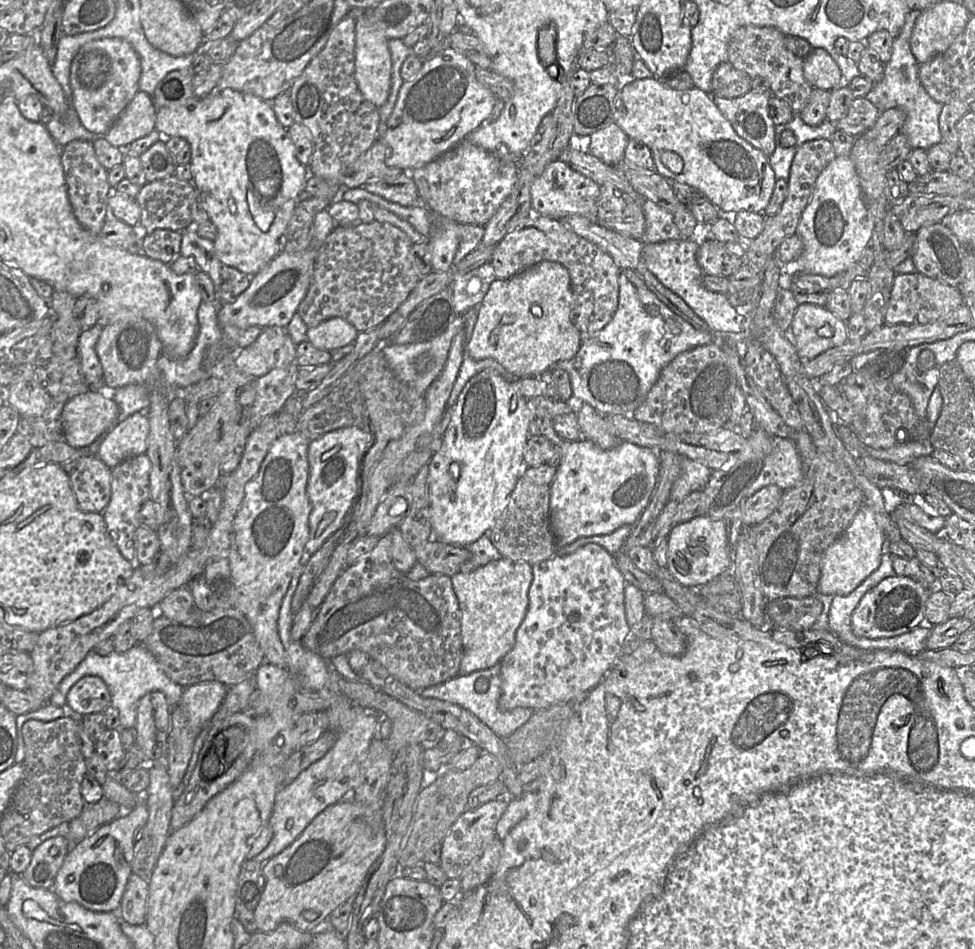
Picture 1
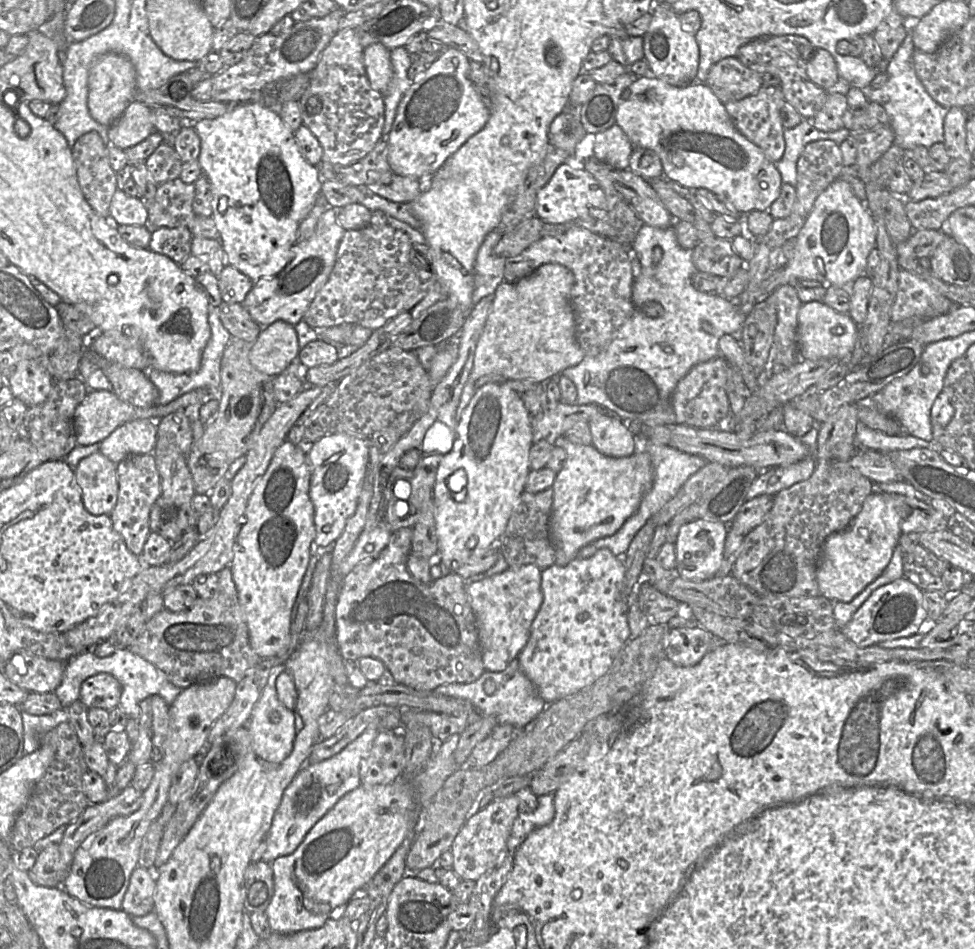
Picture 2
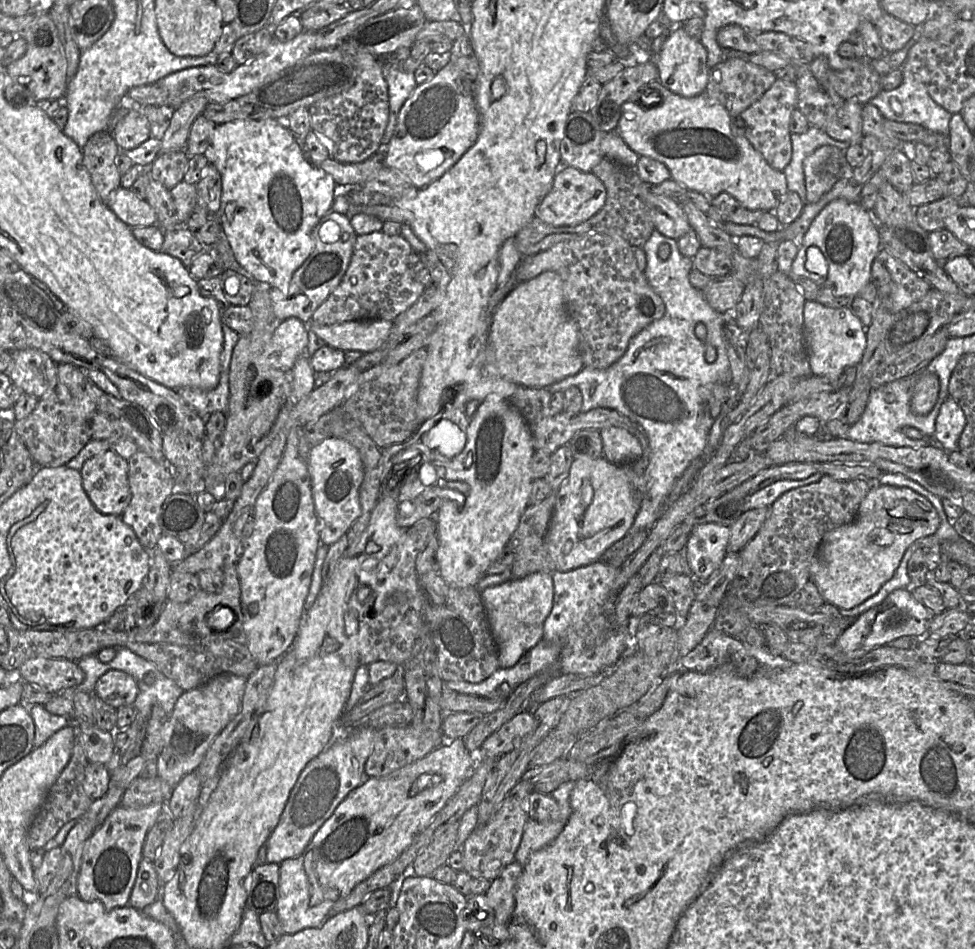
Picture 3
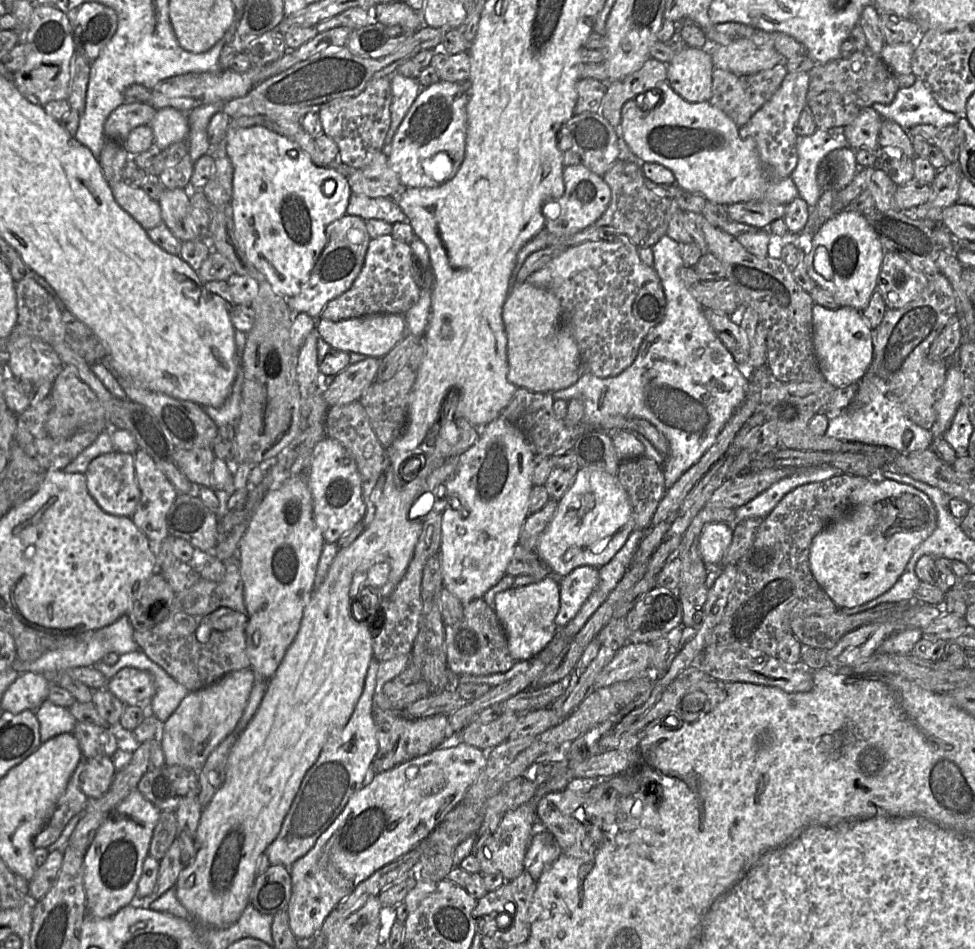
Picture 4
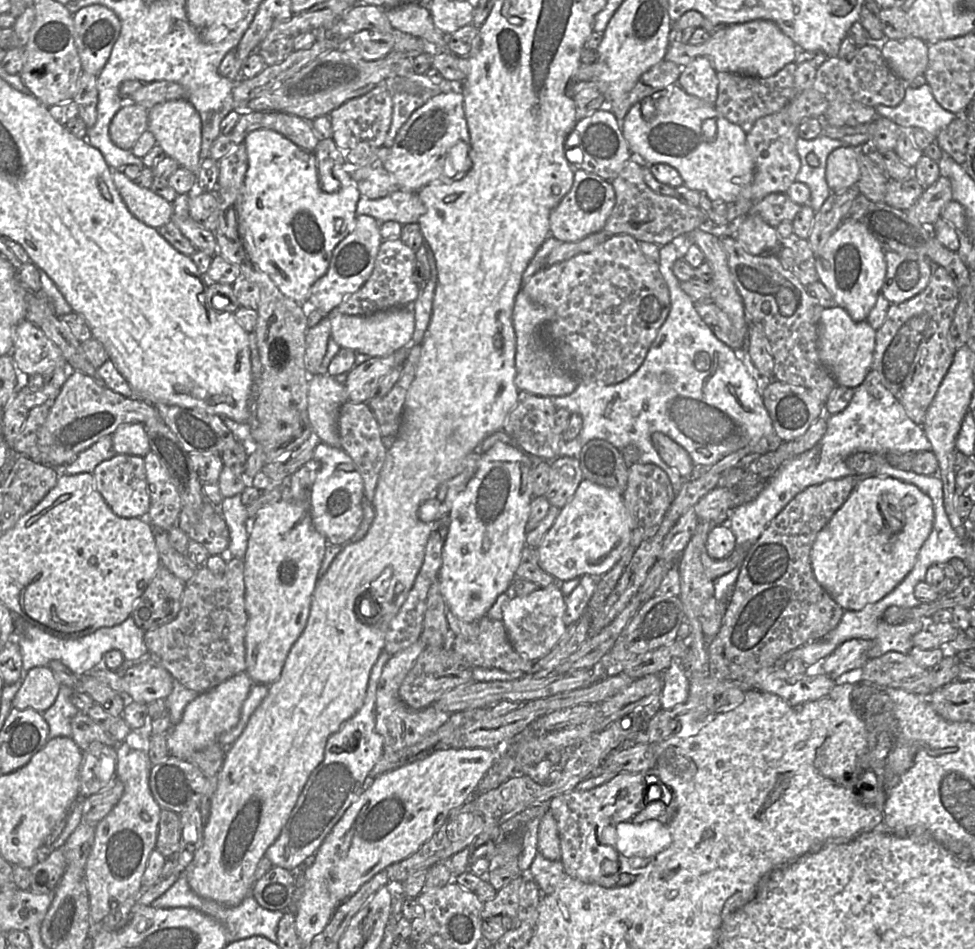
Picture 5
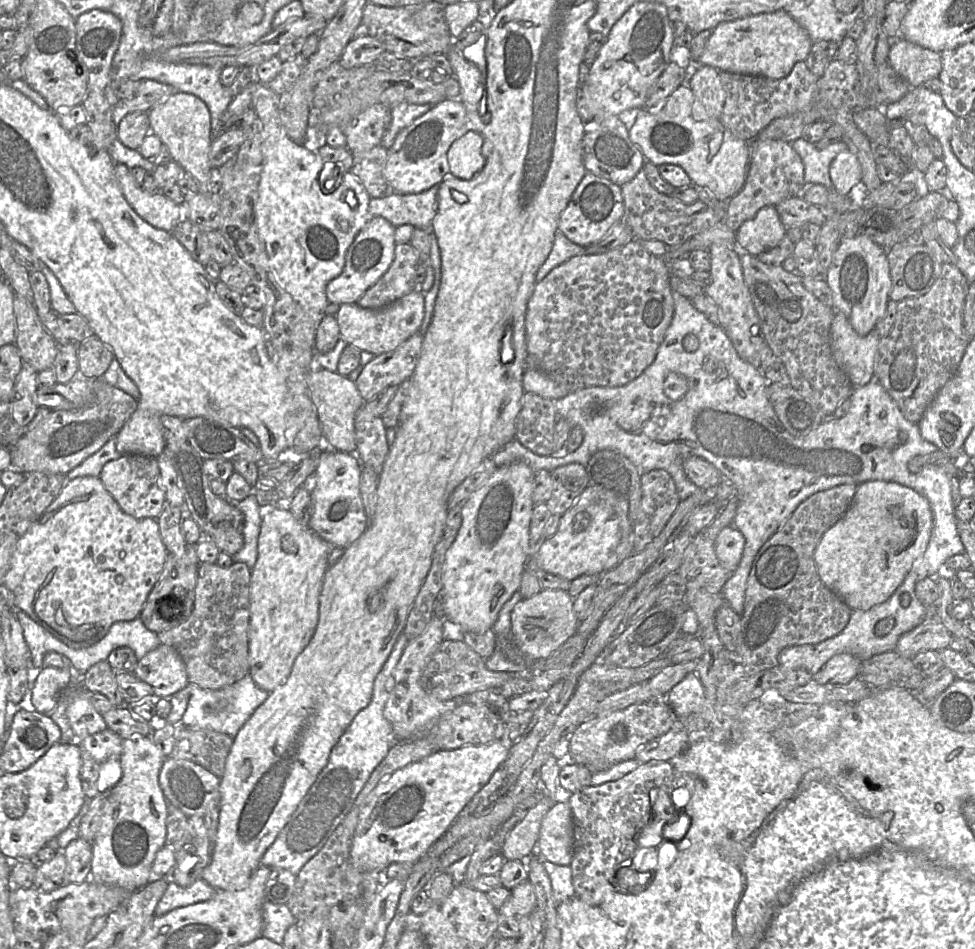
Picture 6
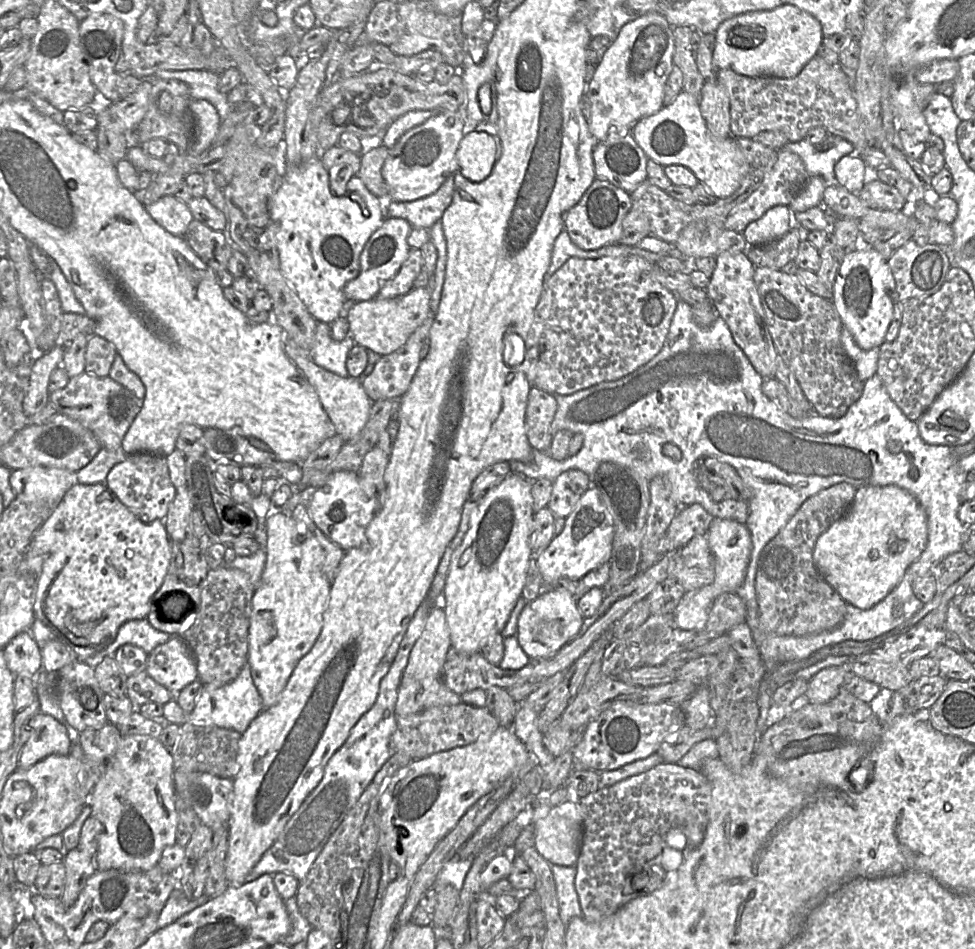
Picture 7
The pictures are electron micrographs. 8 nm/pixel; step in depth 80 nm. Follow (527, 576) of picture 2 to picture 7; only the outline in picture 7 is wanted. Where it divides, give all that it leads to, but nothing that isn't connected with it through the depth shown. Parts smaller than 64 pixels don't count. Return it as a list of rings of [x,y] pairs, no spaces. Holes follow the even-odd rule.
[[[543,590],[522,609],[517,621],[516,638],[530,659],[549,658],[578,634],[583,621],[577,597],[558,590]]]

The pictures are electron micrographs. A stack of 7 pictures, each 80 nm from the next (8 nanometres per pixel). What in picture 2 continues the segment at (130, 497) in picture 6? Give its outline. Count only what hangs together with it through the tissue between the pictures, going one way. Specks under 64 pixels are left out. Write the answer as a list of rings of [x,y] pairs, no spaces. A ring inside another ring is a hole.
[[[98,452],[82,459],[74,472],[87,511],[94,515],[109,515],[119,491],[117,464]]]

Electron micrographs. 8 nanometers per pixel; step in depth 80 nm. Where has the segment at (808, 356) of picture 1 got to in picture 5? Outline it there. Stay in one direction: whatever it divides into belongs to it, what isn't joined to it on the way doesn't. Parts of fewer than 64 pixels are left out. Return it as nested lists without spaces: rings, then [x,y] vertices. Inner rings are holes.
[[[840,307],[823,308],[818,325],[819,358],[838,386],[857,388],[872,369],[876,331],[867,321],[856,322]]]

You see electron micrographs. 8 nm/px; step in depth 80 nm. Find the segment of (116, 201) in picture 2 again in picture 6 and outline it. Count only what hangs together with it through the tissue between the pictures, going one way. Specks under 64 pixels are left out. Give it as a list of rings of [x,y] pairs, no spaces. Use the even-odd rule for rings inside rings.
[[[114,164],[115,179],[125,199],[134,211],[147,223],[157,229],[171,232],[184,217],[181,205],[174,203],[161,193],[146,192],[138,185],[130,168]]]

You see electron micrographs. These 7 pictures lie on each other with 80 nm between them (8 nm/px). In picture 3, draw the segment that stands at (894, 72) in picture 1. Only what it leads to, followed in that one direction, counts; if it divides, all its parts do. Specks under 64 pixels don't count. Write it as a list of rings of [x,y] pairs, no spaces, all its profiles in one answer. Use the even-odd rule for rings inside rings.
[[[905,63],[901,66],[900,70],[903,74],[901,85],[892,90],[882,90],[869,103],[877,107],[888,120],[918,124],[932,132],[948,135],[952,114],[933,101],[924,84]]]

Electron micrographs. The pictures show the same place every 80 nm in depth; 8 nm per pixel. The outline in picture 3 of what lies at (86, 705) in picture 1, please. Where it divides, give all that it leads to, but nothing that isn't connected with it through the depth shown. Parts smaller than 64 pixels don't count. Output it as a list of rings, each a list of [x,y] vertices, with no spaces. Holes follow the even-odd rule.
[[[122,670],[106,672],[97,680],[92,692],[93,695],[117,709],[124,705],[132,705],[138,693],[136,680]]]

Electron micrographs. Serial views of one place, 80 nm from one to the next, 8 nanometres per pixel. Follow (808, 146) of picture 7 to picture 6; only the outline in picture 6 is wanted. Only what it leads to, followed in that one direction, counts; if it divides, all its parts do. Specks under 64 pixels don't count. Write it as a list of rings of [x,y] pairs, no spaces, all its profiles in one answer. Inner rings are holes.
[[[801,136],[791,144],[803,160],[805,182],[821,184],[828,189],[833,188],[830,165],[840,152],[849,149],[847,143],[841,140],[819,149],[816,143],[808,142]]]

